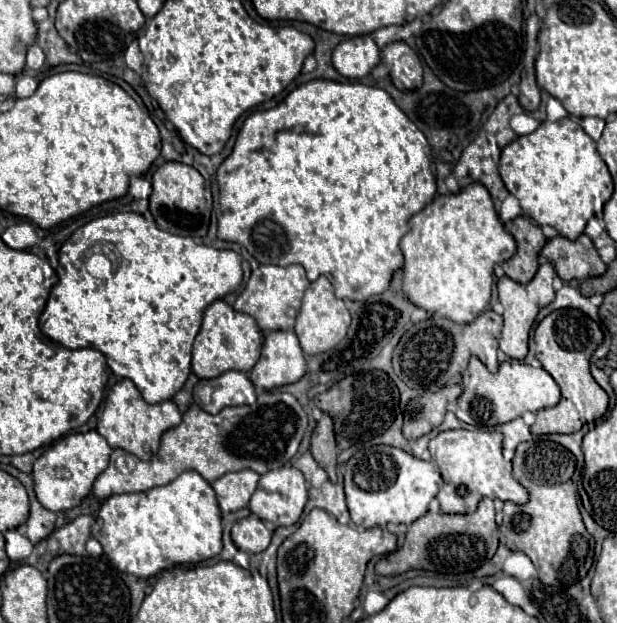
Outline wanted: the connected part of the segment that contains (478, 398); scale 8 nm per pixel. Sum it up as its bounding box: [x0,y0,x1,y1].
[457,336,559,426]

